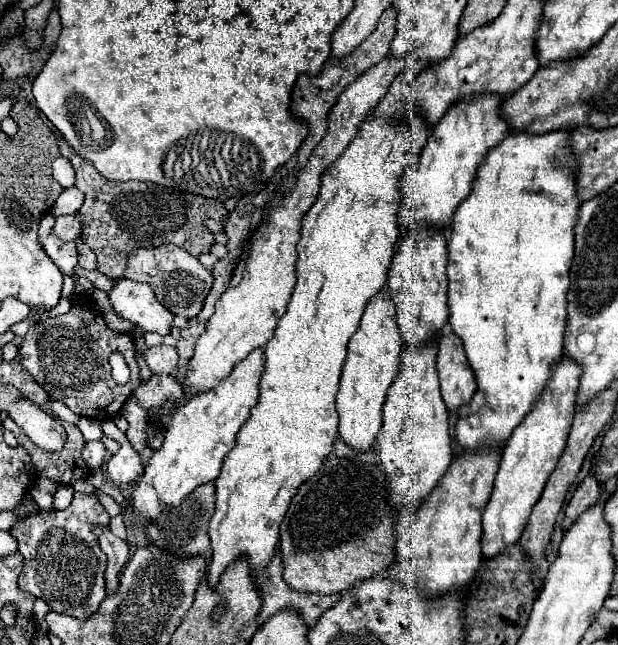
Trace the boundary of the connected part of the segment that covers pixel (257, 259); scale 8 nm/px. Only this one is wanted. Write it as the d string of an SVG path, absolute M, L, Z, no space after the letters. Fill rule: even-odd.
M389 54L385 60L379 64L371 66L365 70L355 82L351 82L343 94L337 98L335 106L329 112L329 122L327 122L327 134L325 138L313 148L307 164L297 172L297 182L291 188L287 196L267 214L265 224L261 230L255 234L257 238L251 244L249 258L247 258L247 268L237 286L227 288L221 298L215 304L215 312L207 324L207 330L203 336L197 340L195 354L189 362L189 372L183 382L185 388L185 398L179 404L185 404L191 400L195 394L209 390L219 384L221 378L229 376L233 366L247 358L247 354L255 348L265 346L273 330L277 328L279 318L285 314L287 302L293 294L295 286L295 262L297 262L297 242L301 236L301 218L305 212L311 208L311 204L317 200L317 192L321 186L321 176L325 168L329 168L349 146L349 142L355 138L361 122L369 114L371 108L379 104L379 100L387 94L389 84L393 78L401 72L401 60Z

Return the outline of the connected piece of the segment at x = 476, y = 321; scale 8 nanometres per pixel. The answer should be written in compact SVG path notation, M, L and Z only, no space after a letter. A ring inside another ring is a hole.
M509 130L509 136L503 138L495 148L491 148L477 168L477 176L471 186L471 194L457 206L451 222L451 236L449 236L449 264L447 264L447 278L449 278L449 326L451 330L463 340L465 354L473 368L477 380L477 392L473 400L459 410L457 420L457 452L461 450L475 450L483 444L505 444L511 432L521 424L521 420L529 414L537 398L541 396L549 376L551 366L559 360L563 352L563 332L567 322L567 290L569 290L569 270L573 262L573 246L575 246L575 222L581 208L579 198L575 198L575 180L571 178L571 170L575 170L575 158L567 154L567 138L571 138L571 130L553 130L551 134L523 134L517 130Z

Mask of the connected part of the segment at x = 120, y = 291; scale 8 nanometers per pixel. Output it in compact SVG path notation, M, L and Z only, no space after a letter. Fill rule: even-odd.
M121 278L115 282L115 288L109 292L111 304L119 316L129 320L133 326L145 330L145 332L157 332L161 336L167 336L173 328L173 314L155 298L153 290L149 284L139 284L127 278Z

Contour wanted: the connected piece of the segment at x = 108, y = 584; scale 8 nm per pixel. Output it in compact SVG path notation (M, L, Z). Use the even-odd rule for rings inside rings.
M95 528L99 538L101 550L107 556L107 570L105 570L105 590L107 594L115 594L119 588L119 574L129 560L129 546L125 540L111 534L109 528Z

